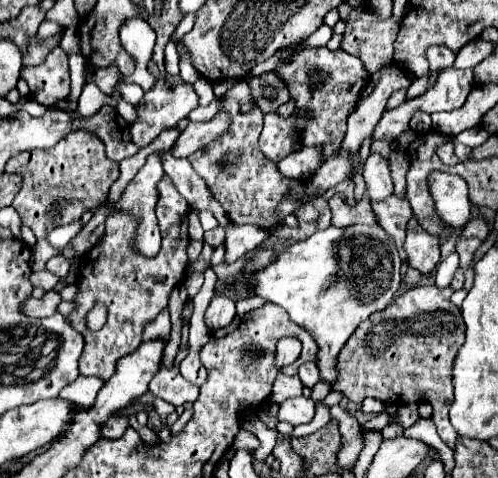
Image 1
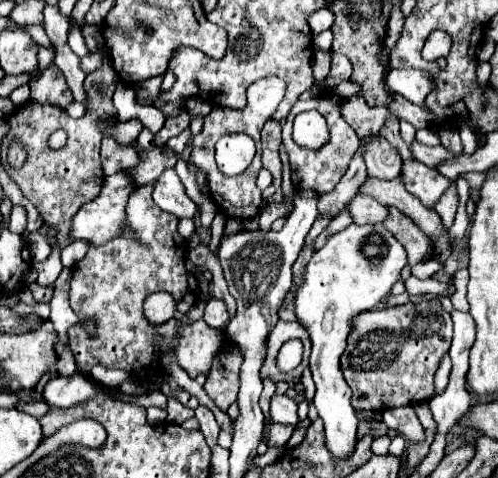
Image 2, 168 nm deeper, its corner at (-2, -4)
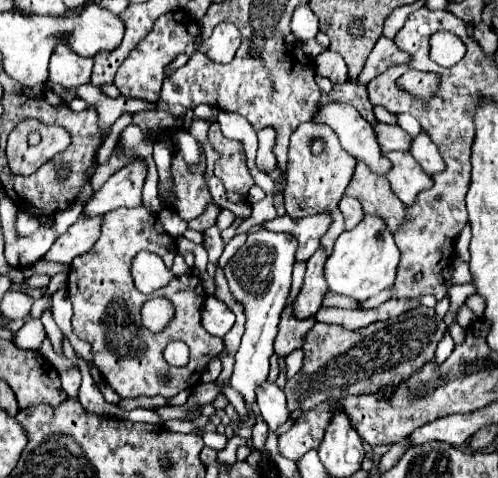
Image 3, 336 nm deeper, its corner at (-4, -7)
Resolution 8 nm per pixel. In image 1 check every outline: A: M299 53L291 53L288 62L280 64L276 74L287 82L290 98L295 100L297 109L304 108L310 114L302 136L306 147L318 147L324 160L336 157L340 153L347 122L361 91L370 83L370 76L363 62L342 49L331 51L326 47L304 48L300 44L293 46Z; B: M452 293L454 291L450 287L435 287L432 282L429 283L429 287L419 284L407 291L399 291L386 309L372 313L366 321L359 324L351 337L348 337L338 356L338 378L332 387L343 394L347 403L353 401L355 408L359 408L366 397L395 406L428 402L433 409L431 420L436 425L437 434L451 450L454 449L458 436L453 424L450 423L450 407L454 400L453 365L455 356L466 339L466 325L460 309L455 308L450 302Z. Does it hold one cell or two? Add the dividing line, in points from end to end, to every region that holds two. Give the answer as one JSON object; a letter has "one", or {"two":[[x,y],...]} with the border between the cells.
{"A":"one","B":"one"}

